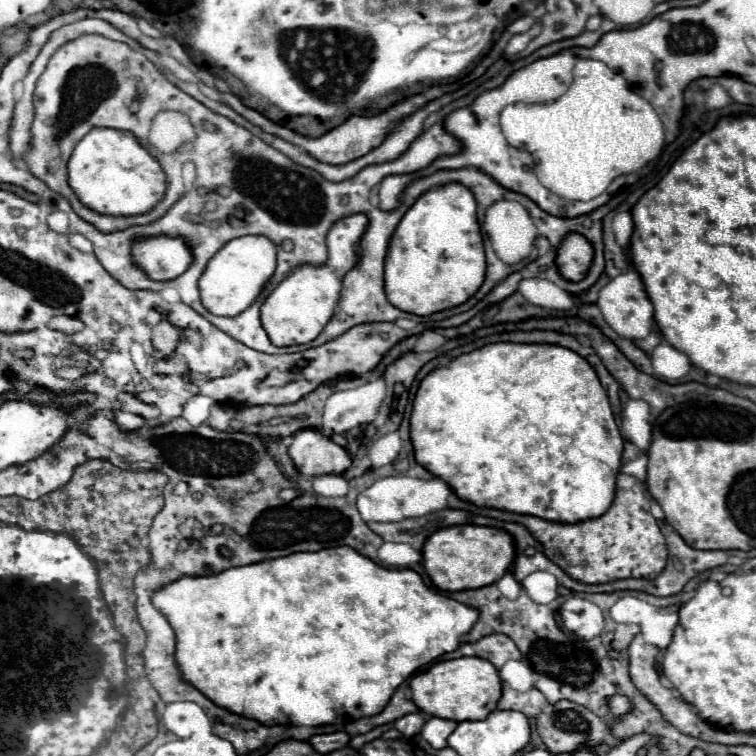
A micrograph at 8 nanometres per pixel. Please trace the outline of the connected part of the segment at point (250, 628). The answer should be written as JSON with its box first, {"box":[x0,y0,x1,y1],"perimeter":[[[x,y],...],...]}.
{"box":[151,546,477,726],"perimeter":[[[335,546],[323,548],[317,552],[297,552],[289,556],[275,558],[271,562],[255,562],[247,566],[237,566],[223,570],[219,574],[209,576],[183,576],[151,594],[153,606],[169,620],[171,628],[175,630],[175,664],[181,672],[183,682],[191,684],[199,692],[203,692],[211,702],[217,706],[257,720],[265,726],[273,724],[289,724],[289,726],[323,726],[323,724],[347,724],[359,718],[379,714],[387,702],[391,700],[393,692],[401,682],[405,682],[417,668],[431,664],[435,658],[453,652],[463,642],[465,634],[477,622],[477,610],[469,608],[449,596],[439,594],[437,590],[425,586],[423,578],[415,570],[393,570],[375,564],[371,558],[359,554],[349,546]]]}

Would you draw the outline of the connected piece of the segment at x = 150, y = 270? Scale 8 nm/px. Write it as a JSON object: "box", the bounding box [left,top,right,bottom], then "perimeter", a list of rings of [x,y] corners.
{"box":[131,234,193,282],"perimeter":[[[159,234],[135,238],[131,242],[131,260],[151,280],[167,282],[181,276],[191,266],[193,256],[181,238]]]}

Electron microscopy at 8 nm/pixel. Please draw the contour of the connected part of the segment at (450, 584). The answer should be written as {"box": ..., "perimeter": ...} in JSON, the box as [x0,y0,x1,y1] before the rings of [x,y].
{"box":[423,526,515,592],"perimeter":[[[449,526],[437,530],[429,536],[423,548],[423,564],[431,582],[445,592],[483,588],[495,584],[503,574],[507,574],[515,560],[515,542],[513,536],[501,528],[487,526]]]}

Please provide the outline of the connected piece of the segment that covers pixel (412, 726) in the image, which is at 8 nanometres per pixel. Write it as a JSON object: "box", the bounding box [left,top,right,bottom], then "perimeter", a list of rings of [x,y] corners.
{"box":[395,714,425,738],"perimeter":[[[407,714],[407,716],[399,718],[399,720],[395,720],[395,728],[397,728],[397,730],[401,732],[401,736],[405,736],[405,738],[415,738],[415,736],[419,736],[423,724],[425,724],[425,720],[423,720],[421,714]]]}

